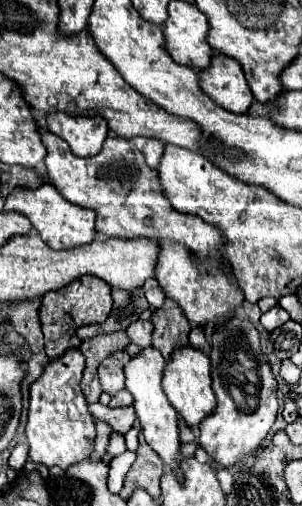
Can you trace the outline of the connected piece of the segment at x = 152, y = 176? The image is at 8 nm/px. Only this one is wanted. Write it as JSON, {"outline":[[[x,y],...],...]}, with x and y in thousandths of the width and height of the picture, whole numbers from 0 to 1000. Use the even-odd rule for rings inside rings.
{"outline":[[[132,251],[132,267],[146,275],[146,287],[159,294],[152,306],[152,338],[172,358],[172,366],[245,405],[285,409],[318,417],[318,457],[351,464],[351,468],[391,468],[391,472],[444,472],[444,468],[483,468],[523,480],[530,500],[517,516],[517,555],[543,583],[596,603],[609,615],[616,630],[649,642],[649,646],[682,646],[689,638],[702,642],[735,642],[735,634],[755,634],[775,615],[808,599],[808,579],[788,567],[788,559],[762,555],[748,543],[748,520],[742,504],[728,500],[742,488],[742,468],[709,453],[709,445],[669,437],[662,429],[642,425],[603,425],[589,421],[563,397],[550,397],[550,385],[536,381],[530,358],[523,358],[523,338],[497,334],[477,318],[477,302],[450,294],[450,287],[430,275],[404,271],[358,271],[344,279],[338,298],[325,310],[305,314],[258,314],[238,306],[232,291],[219,279],[185,271],[179,263],[152,259]]]}

